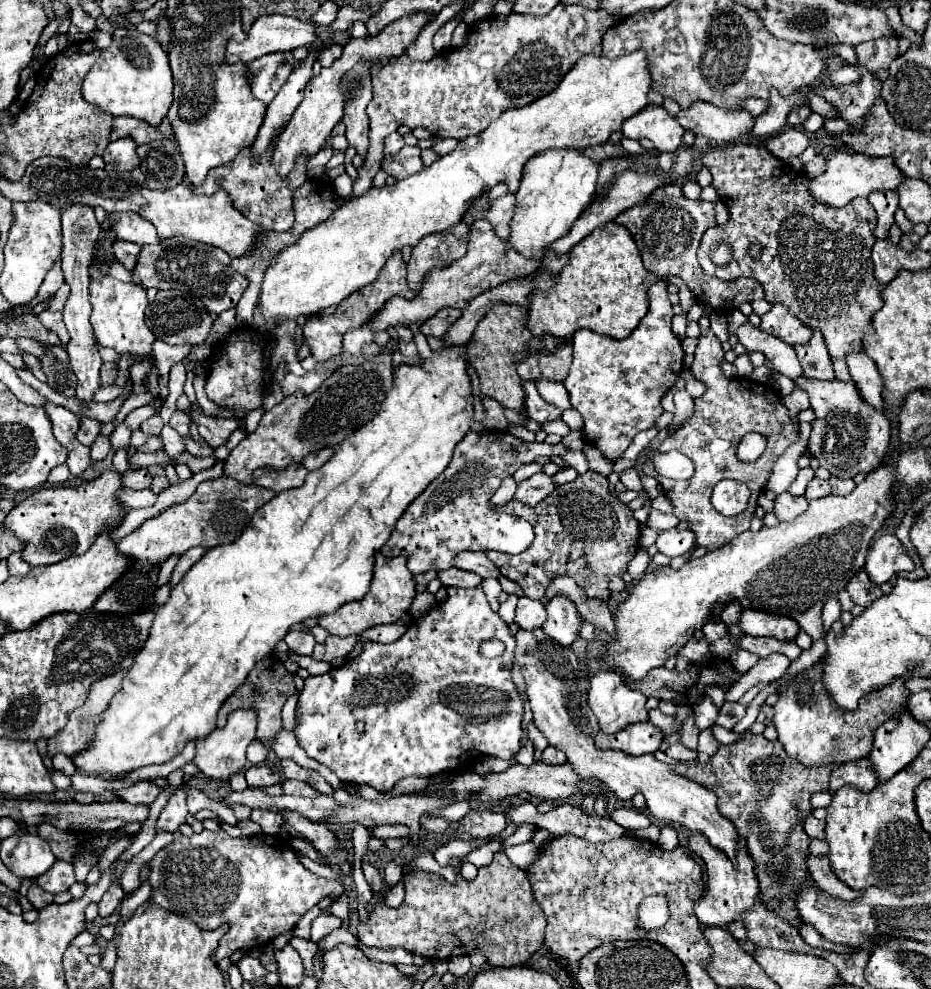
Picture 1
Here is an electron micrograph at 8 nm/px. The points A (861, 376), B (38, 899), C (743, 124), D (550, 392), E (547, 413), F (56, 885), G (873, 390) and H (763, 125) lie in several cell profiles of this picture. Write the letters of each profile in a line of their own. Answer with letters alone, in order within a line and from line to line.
A G
B
C
D
E
F
H

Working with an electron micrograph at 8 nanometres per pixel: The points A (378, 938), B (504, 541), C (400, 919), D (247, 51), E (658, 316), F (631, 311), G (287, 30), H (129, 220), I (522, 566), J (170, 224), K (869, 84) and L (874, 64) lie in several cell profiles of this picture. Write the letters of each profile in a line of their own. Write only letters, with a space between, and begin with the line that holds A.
A C
B
D G
E
F
H
I
J
K
L

